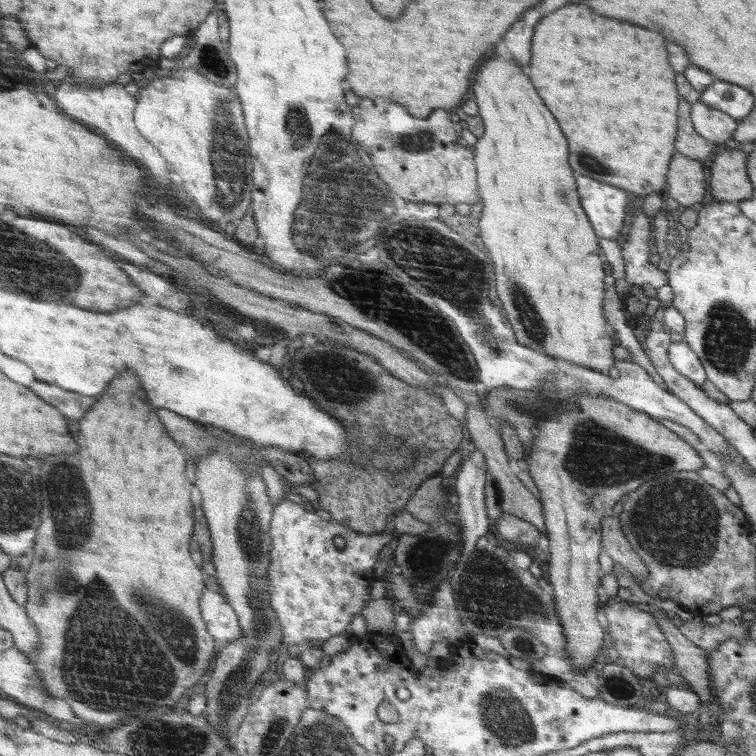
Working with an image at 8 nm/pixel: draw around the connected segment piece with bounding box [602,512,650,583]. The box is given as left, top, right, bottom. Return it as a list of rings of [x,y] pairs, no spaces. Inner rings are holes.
[[[609,512],[606,520],[603,520],[602,528],[606,554],[612,558],[614,563],[616,562],[628,570],[639,583],[640,580],[645,580],[650,570],[624,536],[619,517],[616,517],[613,512]]]

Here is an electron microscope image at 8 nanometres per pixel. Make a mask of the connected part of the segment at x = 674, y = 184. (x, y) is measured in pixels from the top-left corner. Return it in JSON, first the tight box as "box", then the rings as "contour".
{"box":[666,154,708,207],"contour":[[[683,154],[674,156],[670,164],[666,194],[685,207],[702,202],[708,186],[704,179],[702,164]]]}

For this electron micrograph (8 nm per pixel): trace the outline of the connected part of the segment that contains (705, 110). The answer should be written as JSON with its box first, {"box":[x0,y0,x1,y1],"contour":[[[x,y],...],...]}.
{"box":[692,100,740,144],"contour":[[[700,100],[692,105],[693,127],[706,140],[720,144],[735,134],[736,124],[740,124],[740,122],[736,122],[734,117],[717,108],[712,108]]]}

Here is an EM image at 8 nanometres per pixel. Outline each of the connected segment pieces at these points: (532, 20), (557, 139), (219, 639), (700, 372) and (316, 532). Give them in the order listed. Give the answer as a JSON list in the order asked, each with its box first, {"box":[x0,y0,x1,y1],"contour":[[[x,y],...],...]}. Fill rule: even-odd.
[{"box":[506,4,540,66],"contour":[[[536,4],[526,16],[522,16],[522,20],[518,20],[518,24],[514,24],[514,28],[510,28],[510,32],[506,32],[506,46],[520,66],[530,62],[530,40],[540,18],[540,4]]]},{"box":[474,56,620,373],"contour":[[[492,56],[474,76],[474,96],[486,130],[475,144],[478,180],[483,209],[479,235],[486,252],[494,260],[494,282],[506,318],[518,328],[517,340],[534,352],[564,359],[570,364],[607,373],[614,366],[612,348],[620,342],[610,340],[612,327],[604,324],[604,266],[600,260],[598,235],[594,234],[588,214],[576,192],[574,172],[568,164],[568,144],[554,116],[542,104],[528,76],[514,60]]]},{"box":[201,589,243,650],"contour":[[[210,589],[203,591],[201,607],[203,618],[219,650],[243,636],[235,610],[220,593]]]},{"box":[668,340,707,386],"contour":[[[685,340],[671,344],[668,356],[670,358],[670,364],[674,365],[678,373],[692,379],[692,382],[698,384],[698,386],[704,384],[707,379],[705,369],[702,367],[698,356]]]},{"box":[269,496,392,649],"contour":[[[295,496],[287,497],[274,507],[269,532],[273,541],[269,554],[269,603],[281,624],[282,643],[286,646],[320,649],[328,638],[342,634],[348,628],[350,620],[364,608],[370,594],[370,584],[374,582],[378,552],[390,542],[392,536],[358,534],[351,527],[342,526],[336,519],[322,520],[316,513],[306,511],[299,505]],[[336,536],[342,536],[346,542],[340,549],[334,544]]]}]

